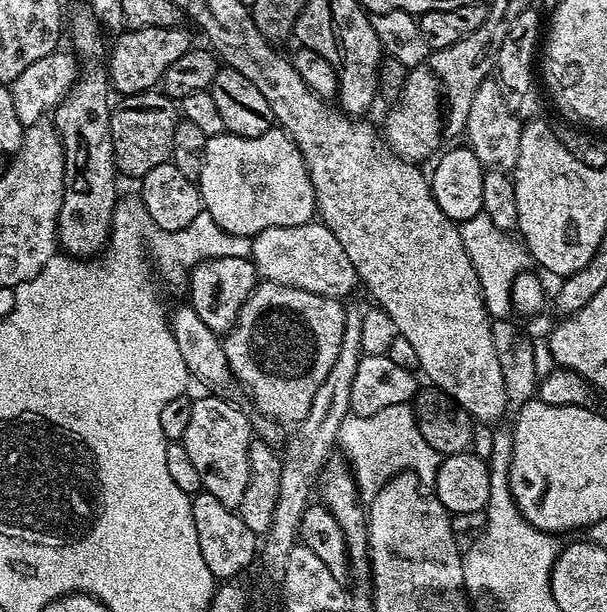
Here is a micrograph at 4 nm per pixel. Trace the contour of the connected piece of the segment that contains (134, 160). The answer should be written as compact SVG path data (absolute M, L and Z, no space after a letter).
M150 91L148 93L136 93L130 97L121 97L112 106L111 115L111 143L113 144L113 162L117 164L118 174L134 179L140 179L151 171L151 167L159 167L159 163L170 160L173 155L173 144L175 143L175 129L179 120L179 105L161 91Z

